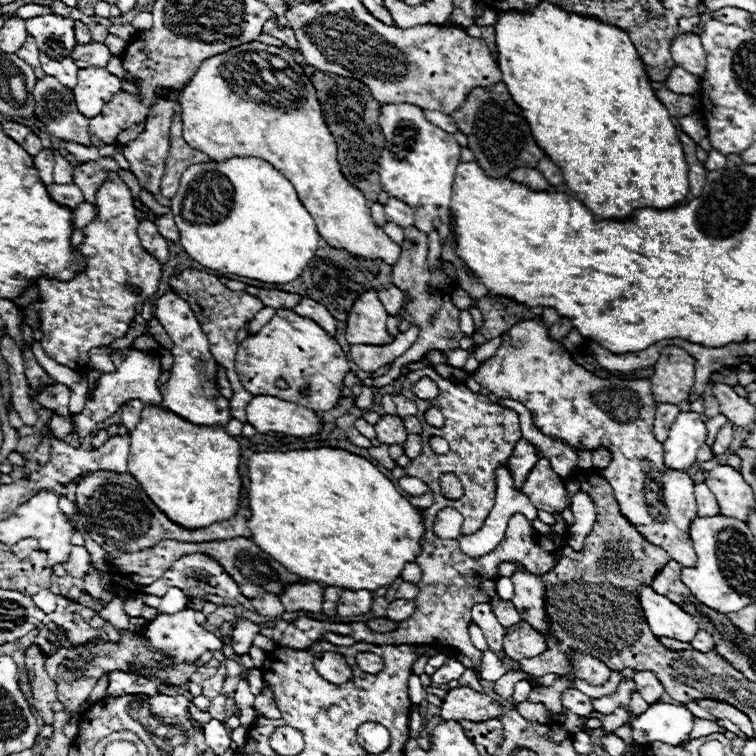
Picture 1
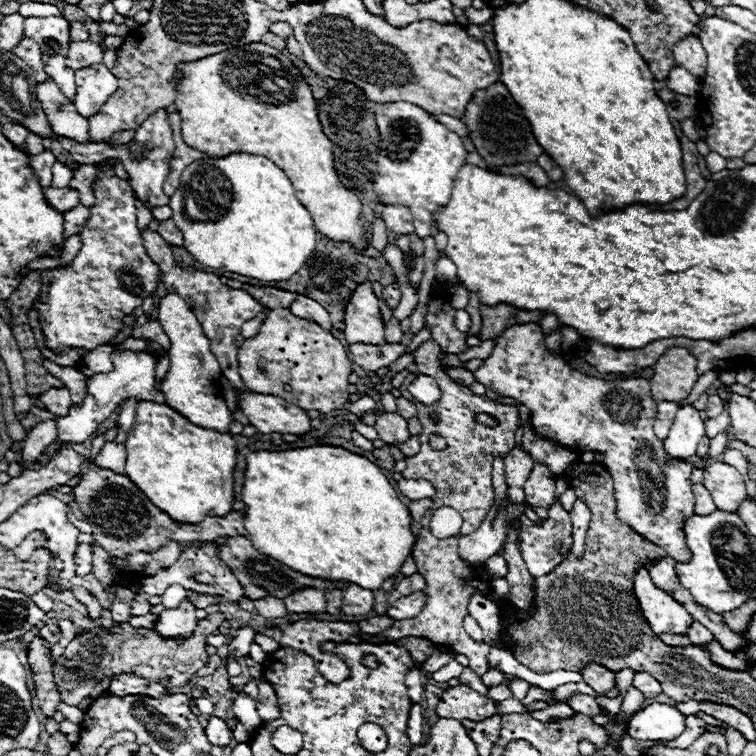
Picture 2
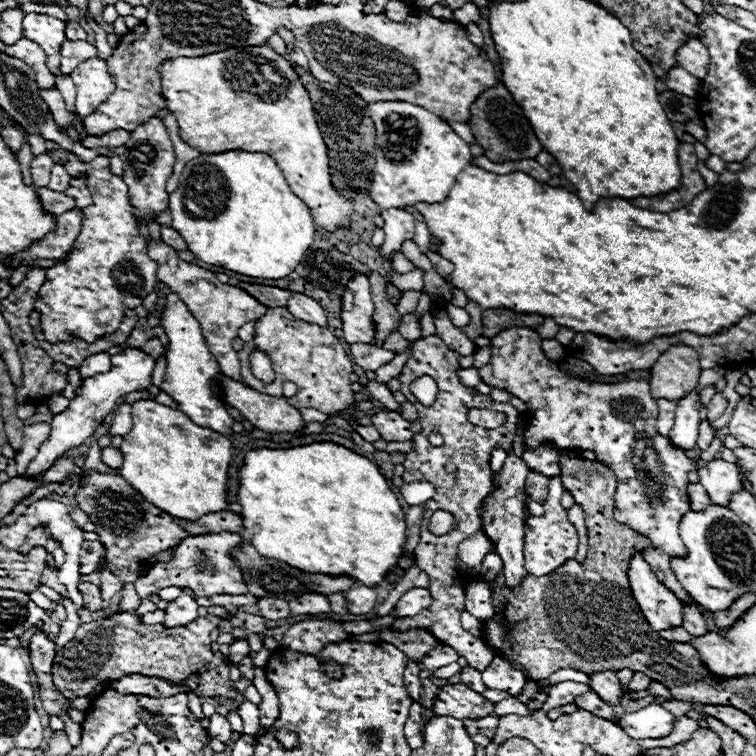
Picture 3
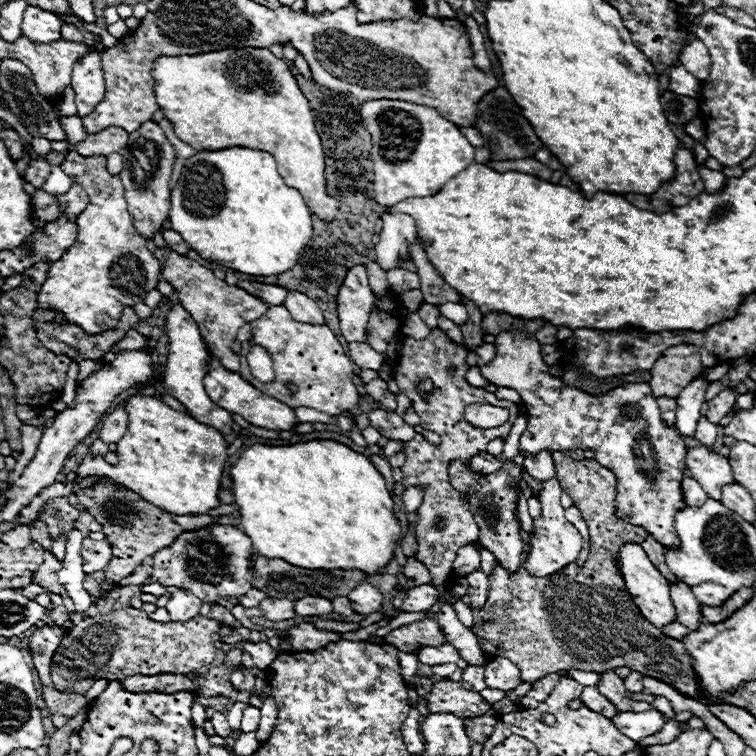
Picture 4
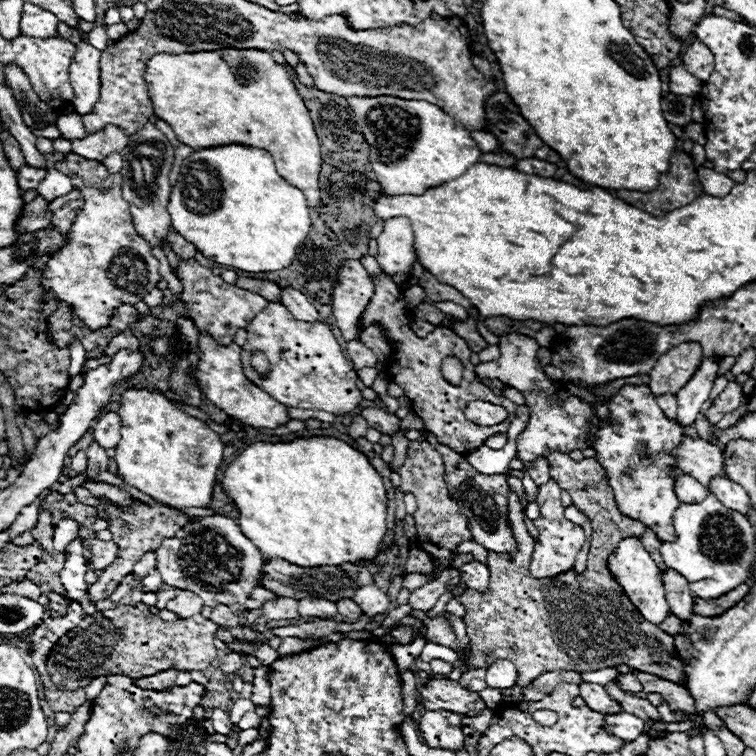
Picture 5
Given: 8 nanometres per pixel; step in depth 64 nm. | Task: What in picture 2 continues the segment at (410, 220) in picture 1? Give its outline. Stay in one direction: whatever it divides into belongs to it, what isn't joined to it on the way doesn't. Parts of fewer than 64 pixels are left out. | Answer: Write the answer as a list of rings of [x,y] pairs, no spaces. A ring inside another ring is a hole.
[[[384,206],[382,208],[382,220],[386,222],[388,230],[388,244],[396,242],[398,234],[412,234],[414,224],[412,224],[412,214],[406,206]]]

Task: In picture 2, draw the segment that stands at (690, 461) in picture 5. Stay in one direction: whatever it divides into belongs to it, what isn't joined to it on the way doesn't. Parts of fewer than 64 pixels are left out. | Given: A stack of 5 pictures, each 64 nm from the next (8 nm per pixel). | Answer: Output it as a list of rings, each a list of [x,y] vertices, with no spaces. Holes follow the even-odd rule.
[[[724,462],[710,464],[708,470],[702,472],[702,484],[708,488],[714,498],[714,504],[720,510],[736,512],[740,500],[748,498],[742,474],[734,466]]]

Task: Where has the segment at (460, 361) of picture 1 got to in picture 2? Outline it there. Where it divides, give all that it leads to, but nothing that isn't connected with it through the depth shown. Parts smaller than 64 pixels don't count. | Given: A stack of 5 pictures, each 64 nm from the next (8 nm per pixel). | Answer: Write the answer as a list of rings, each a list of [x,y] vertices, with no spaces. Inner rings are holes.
[[[482,342],[480,346],[472,346],[472,348],[468,348],[464,354],[458,354],[462,360],[472,360],[472,358],[488,358],[490,356],[490,352],[492,352],[492,348],[494,348],[494,342]]]

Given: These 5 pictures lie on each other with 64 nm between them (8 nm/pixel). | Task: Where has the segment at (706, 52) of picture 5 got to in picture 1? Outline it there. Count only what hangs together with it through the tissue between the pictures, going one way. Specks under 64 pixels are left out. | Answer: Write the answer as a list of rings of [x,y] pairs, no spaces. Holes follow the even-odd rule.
[[[684,34],[678,36],[672,42],[672,58],[676,62],[676,66],[682,66],[684,70],[702,76],[704,74],[704,66],[706,66],[706,56],[704,56],[704,48],[702,42],[696,34]]]

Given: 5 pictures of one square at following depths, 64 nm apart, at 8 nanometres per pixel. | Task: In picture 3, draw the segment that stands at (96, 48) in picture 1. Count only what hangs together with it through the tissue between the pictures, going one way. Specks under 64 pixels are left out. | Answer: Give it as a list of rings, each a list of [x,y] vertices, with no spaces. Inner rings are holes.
[[[66,40],[60,46],[60,72],[62,74],[72,74],[72,70],[80,62],[84,62],[84,60],[88,60],[92,56],[98,56],[96,46],[88,44],[86,40],[82,40],[82,42],[68,42]]]

